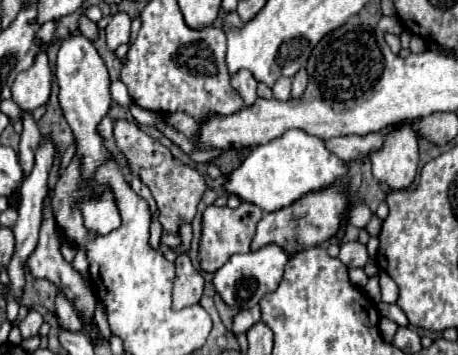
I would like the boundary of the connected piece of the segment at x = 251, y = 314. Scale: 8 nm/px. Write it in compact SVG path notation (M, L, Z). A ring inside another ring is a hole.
M251 307L251 309L243 309L233 319L232 332L235 335L246 333L251 325L255 325L261 319L261 311L259 307Z

